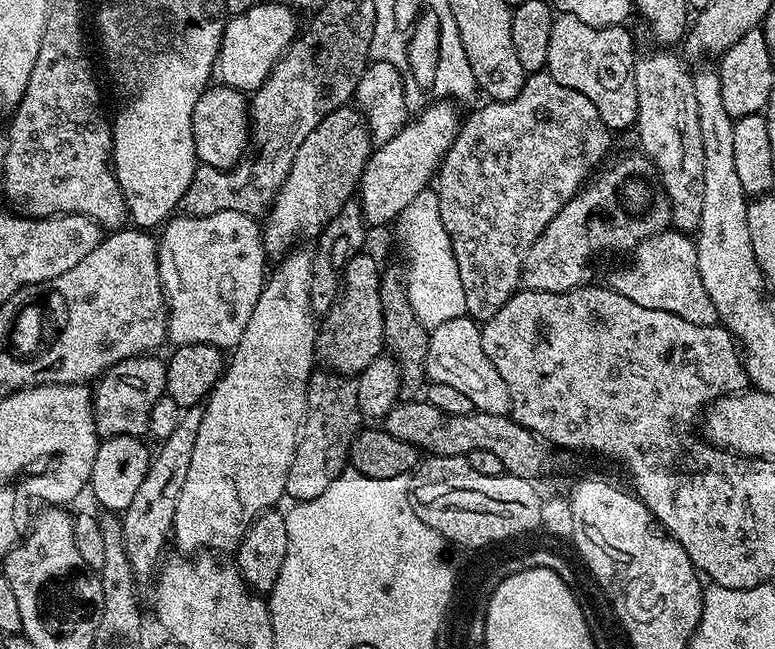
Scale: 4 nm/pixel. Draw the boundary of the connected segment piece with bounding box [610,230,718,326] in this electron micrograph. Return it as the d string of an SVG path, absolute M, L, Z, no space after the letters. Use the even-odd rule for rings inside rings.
M675 230L659 232L657 236L638 245L630 259L632 261L625 268L618 269L610 280L611 288L618 294L630 298L630 302L638 302L638 306L666 310L698 326L717 323L714 302L710 302L706 286L702 286L702 274L698 274L696 242L691 235Z

